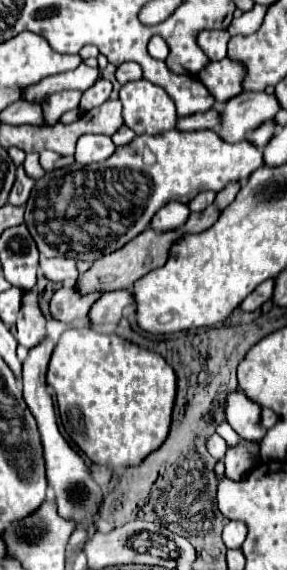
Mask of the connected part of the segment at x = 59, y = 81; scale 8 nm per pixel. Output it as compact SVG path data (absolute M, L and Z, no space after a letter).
M81 63L77 69L67 71L67 73L59 73L53 77L47 77L45 81L41 81L41 85L33 85L33 89L29 89L29 93L25 93L25 101L35 101L41 103L45 101L49 95L63 91L63 89L77 89L77 91L87 91L89 87L93 87L99 79L99 69L87 67L85 63Z

